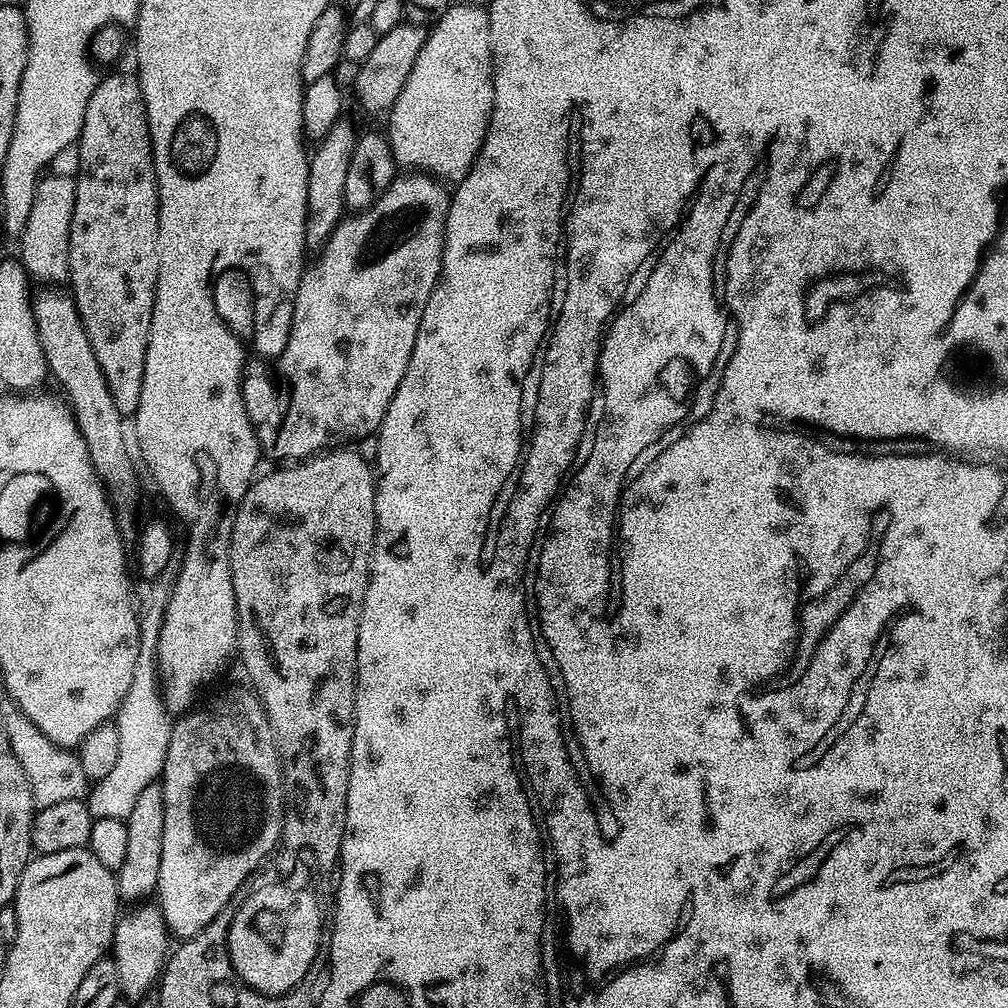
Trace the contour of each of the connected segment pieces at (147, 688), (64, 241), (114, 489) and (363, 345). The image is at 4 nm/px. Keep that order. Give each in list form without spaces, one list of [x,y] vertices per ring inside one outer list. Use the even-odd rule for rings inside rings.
[[[175,541],[170,559],[156,576],[139,581],[134,594],[137,602],[139,622],[139,652],[134,664],[133,677],[125,698],[120,700],[114,717],[119,732],[120,748],[112,771],[97,779],[89,789],[86,803],[93,819],[120,818],[126,820],[134,808],[135,801],[146,786],[155,783],[163,773],[165,754],[171,732],[170,714],[163,702],[159,687],[159,668],[156,666],[158,634],[161,633],[166,606],[173,592],[174,582],[181,572],[185,560],[185,543]]]
[[[45,175],[36,185],[32,210],[25,224],[25,230],[20,235],[22,242],[21,263],[33,279],[40,279],[44,284],[60,284],[67,281],[69,272],[69,234],[70,221],[73,218],[76,184],[73,177]]]
[[[48,286],[44,290],[45,292],[37,291],[32,301],[36,333],[42,346],[42,354],[48,363],[51,379],[53,381],[56,379],[64,387],[66,403],[72,409],[72,416],[76,419],[78,430],[86,442],[92,466],[96,470],[96,475],[100,477],[112,510],[116,514],[116,527],[120,529],[120,539],[125,542],[131,541],[138,528],[136,499],[140,496],[140,484],[136,481],[136,468],[132,465],[132,456],[128,453],[127,442],[124,441],[126,418],[118,414],[114,406],[110,386],[106,386],[102,366],[98,366],[98,358],[94,358],[94,350],[82,326],[82,318],[76,309],[75,300],[67,291],[59,292],[60,288],[56,286]]]
[[[400,174],[393,180],[379,198],[365,208],[364,211],[345,215],[340,224],[332,231],[330,238],[320,249],[316,260],[307,265],[300,285],[296,291],[294,314],[292,315],[292,329],[288,335],[286,346],[275,357],[276,369],[269,376],[245,375],[242,380],[244,405],[246,414],[252,423],[252,429],[260,443],[260,451],[265,457],[276,462],[299,462],[329,446],[340,446],[343,440],[356,440],[359,436],[368,436],[379,429],[384,421],[386,410],[406,374],[406,366],[410,366],[410,354],[414,354],[414,342],[418,338],[418,326],[422,322],[422,310],[426,310],[426,302],[434,290],[440,277],[440,267],[444,257],[444,227],[448,217],[448,202],[450,192],[436,177],[427,174]]]

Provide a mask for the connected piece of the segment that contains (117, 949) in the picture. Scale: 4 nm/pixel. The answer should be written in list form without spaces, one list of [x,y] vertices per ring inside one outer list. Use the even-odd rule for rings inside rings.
[[[140,902],[123,913],[116,921],[116,929],[112,935],[110,955],[112,961],[118,966],[120,990],[125,997],[133,1002],[139,1002],[149,995],[148,992],[157,987],[163,973],[164,965],[170,955],[168,940],[170,933],[164,915],[159,907],[152,902]],[[128,912],[128,913],[127,913]]]

